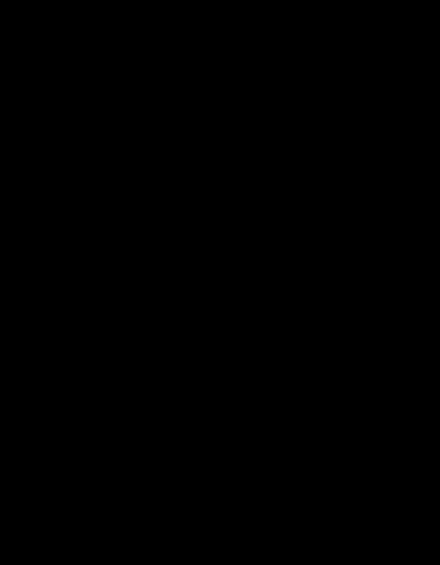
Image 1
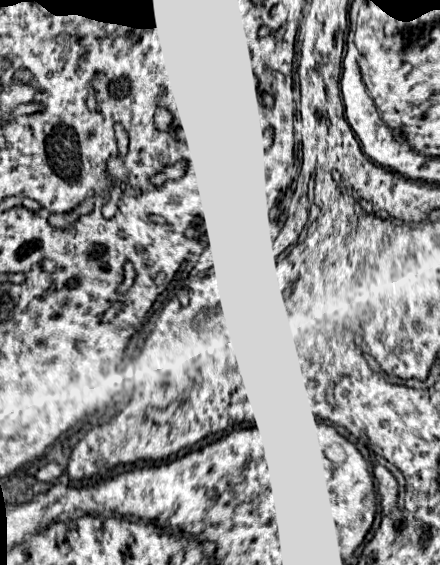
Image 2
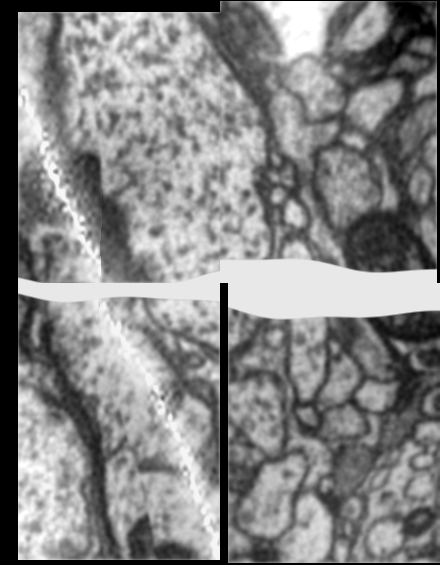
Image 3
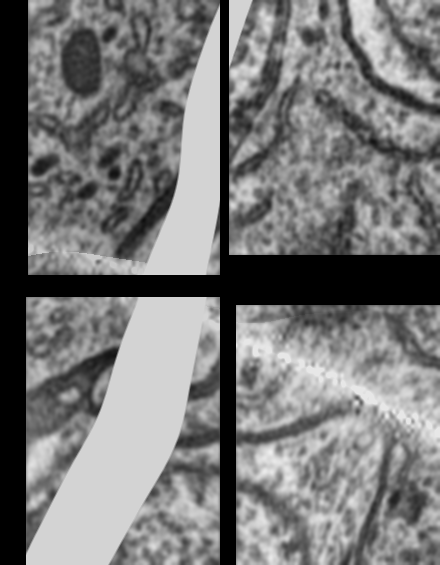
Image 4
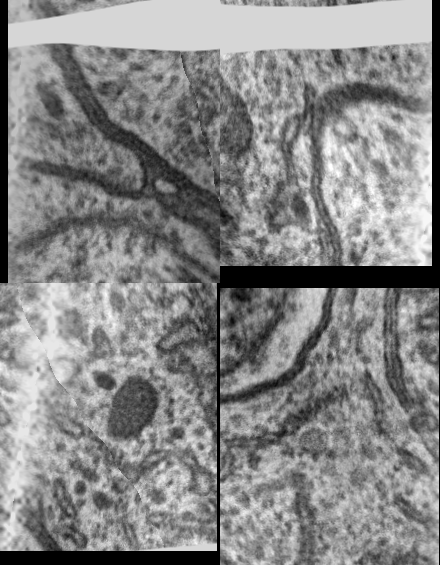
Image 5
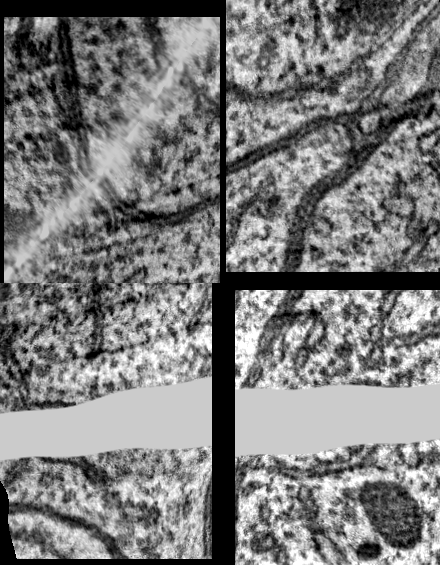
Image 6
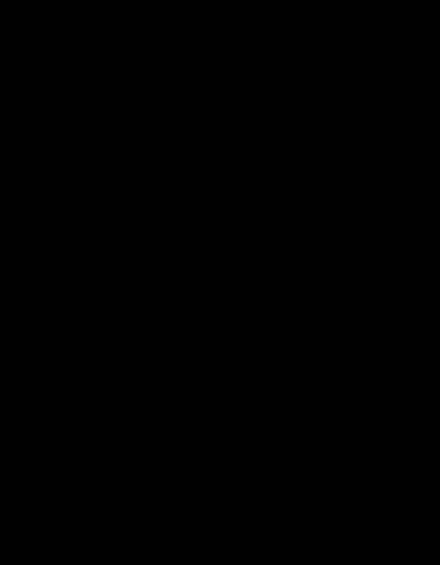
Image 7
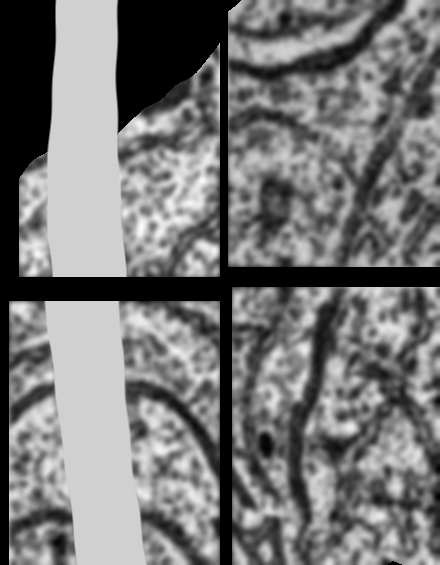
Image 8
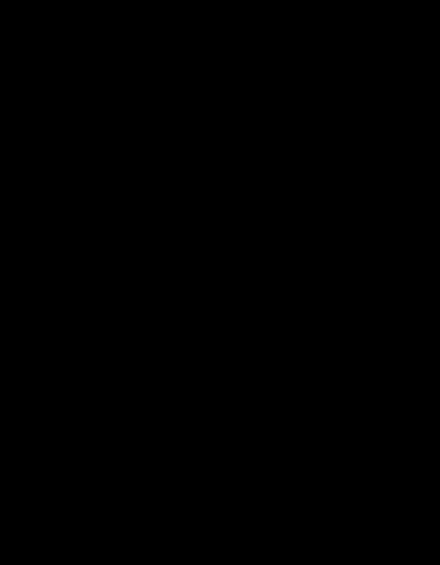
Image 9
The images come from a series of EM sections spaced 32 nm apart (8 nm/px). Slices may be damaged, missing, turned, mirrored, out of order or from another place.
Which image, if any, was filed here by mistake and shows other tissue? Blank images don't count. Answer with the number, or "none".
3

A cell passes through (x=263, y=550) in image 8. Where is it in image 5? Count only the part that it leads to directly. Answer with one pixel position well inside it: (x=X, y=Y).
(x=162, y=186)

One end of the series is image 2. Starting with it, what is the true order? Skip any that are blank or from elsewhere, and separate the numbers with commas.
2, 4, 5, 6, 8

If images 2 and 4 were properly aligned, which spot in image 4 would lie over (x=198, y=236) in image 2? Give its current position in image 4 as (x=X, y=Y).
(x=238, y=125)

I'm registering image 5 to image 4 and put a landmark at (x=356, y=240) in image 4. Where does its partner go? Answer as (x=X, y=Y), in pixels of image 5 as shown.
(x=293, y=525)

